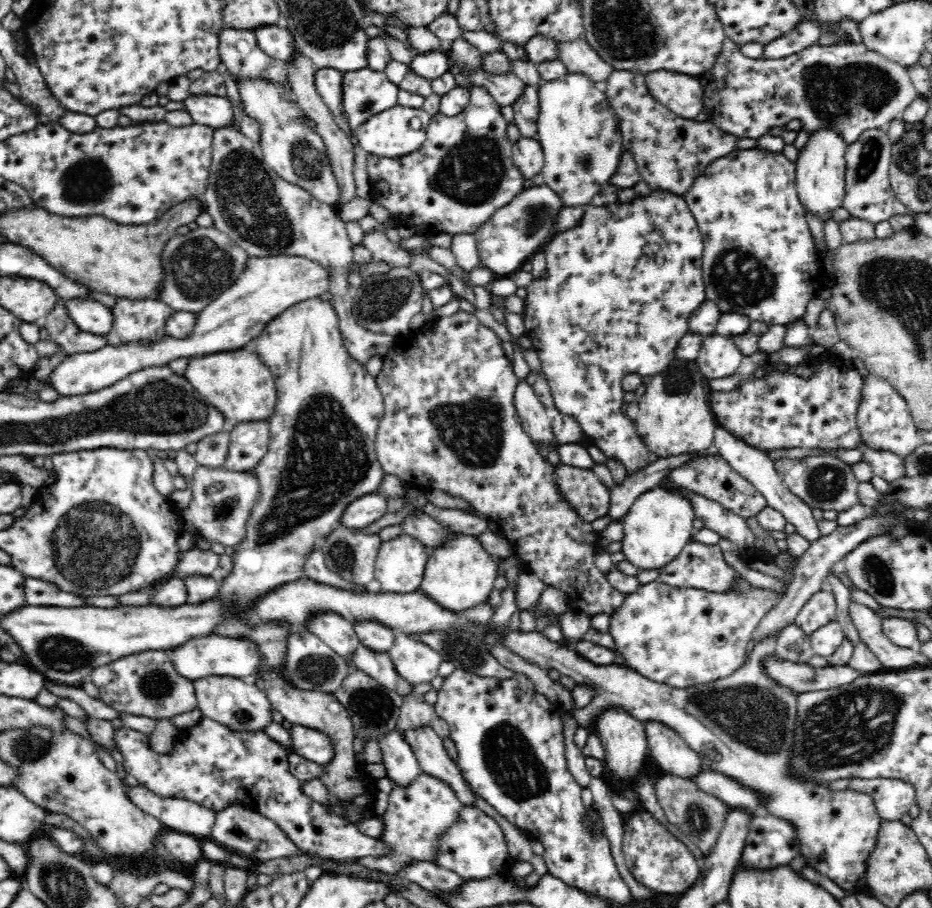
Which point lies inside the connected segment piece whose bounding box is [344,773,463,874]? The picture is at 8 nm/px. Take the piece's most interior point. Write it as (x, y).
(417, 814)

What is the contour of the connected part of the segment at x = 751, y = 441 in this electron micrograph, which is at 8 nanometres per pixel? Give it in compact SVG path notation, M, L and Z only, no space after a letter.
M834 352L814 354L805 361L811 368L811 375L802 377L795 373L800 364L788 364L768 360L764 366L764 376L751 374L730 391L710 390L709 402L717 420L717 425L742 439L750 447L756 447L766 454L771 450L792 447L822 448L824 450L852 450L862 448L863 440L857 423L861 405L865 371L849 361L844 361Z

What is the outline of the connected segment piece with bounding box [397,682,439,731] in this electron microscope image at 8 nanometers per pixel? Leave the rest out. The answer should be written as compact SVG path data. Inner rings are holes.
M420 682L420 684L414 685L412 695L403 698L397 722L398 730L406 731L412 728L420 728L420 726L429 725L430 720L439 717L434 706L423 699L426 692L430 692L432 688L431 682Z

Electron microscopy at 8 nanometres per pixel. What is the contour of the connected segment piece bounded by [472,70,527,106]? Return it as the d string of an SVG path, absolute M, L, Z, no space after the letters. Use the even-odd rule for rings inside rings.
M511 71L502 76L491 76L488 72L476 72L474 85L486 87L488 93L500 105L511 105L526 92L526 84Z

